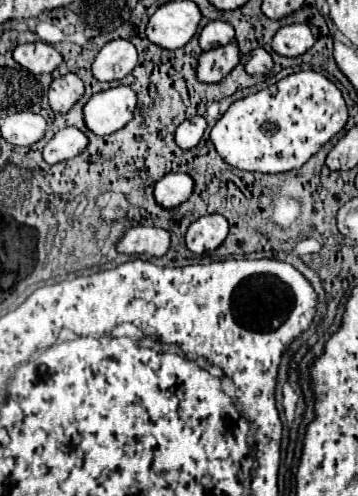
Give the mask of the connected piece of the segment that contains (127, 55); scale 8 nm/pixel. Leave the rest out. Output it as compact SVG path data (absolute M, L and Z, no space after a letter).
M129 40L107 42L93 60L91 72L99 82L113 82L125 78L137 66L137 50Z

